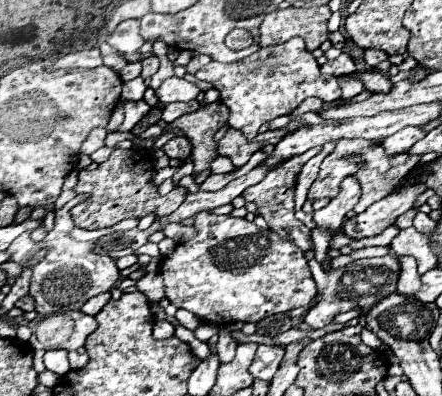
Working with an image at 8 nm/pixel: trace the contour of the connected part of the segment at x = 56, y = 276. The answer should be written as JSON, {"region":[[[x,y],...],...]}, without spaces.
{"region":[[[76,195],[61,211],[55,211],[55,227],[53,231],[49,231],[49,235],[43,239],[43,249],[49,249],[47,255],[31,265],[31,297],[35,299],[35,309],[39,315],[51,315],[51,313],[59,313],[59,311],[73,311],[73,309],[81,309],[85,301],[89,301],[91,297],[111,291],[117,281],[119,281],[119,269],[115,265],[115,261],[107,255],[97,255],[93,251],[95,243],[87,241],[75,241],[73,237],[69,237],[73,225],[71,219],[71,207],[79,204],[87,199],[89,195]]]}

